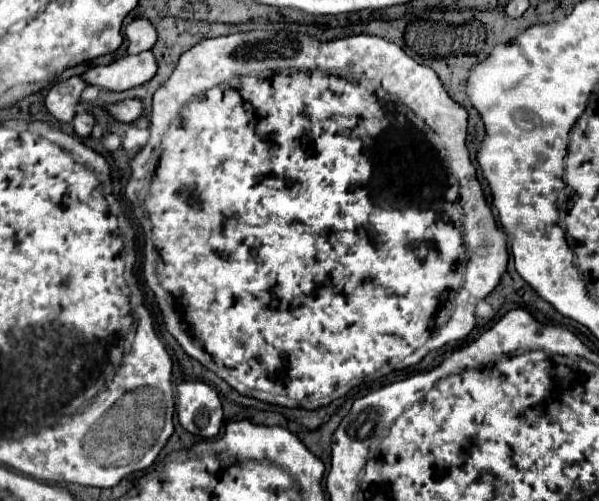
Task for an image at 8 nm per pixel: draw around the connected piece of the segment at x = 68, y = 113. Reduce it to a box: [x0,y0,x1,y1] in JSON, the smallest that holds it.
[45,76,87,122]

